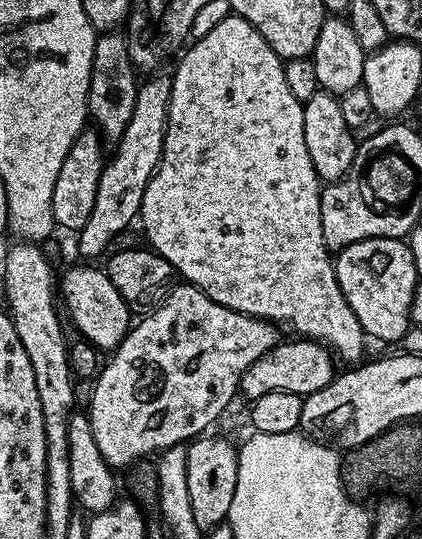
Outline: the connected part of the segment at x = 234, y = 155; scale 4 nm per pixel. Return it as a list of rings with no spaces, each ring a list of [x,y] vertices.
[[[236,16],[223,20],[217,27],[211,28],[207,36],[196,39],[192,44],[193,47],[190,45],[180,55],[181,63],[178,64],[177,71],[172,71],[171,74],[173,87],[170,94],[162,156],[143,194],[139,222],[145,225],[143,234],[146,239],[149,237],[148,245],[164,261],[166,258],[185,277],[182,279],[188,285],[197,286],[204,294],[211,296],[211,300],[235,312],[265,318],[274,324],[286,322],[297,333],[294,335],[328,346],[340,361],[342,358],[343,361],[349,362],[345,364],[360,363],[366,357],[367,335],[365,329],[359,324],[355,312],[351,312],[351,304],[347,304],[339,288],[335,262],[331,257],[331,251],[325,246],[320,223],[320,198],[323,183],[315,172],[315,164],[311,164],[311,152],[307,152],[307,140],[303,128],[303,103],[295,100],[291,88],[287,88],[285,62],[273,51],[271,44],[263,40],[263,36],[250,22]]]

